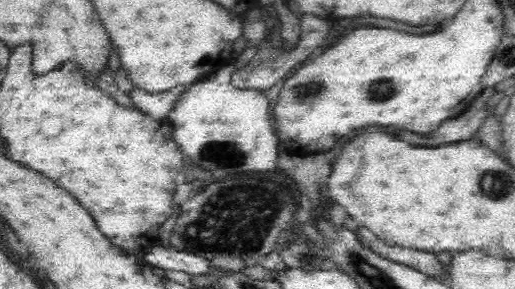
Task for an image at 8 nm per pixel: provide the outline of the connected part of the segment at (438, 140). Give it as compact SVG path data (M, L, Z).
M489 88L483 89L483 94L479 94L477 100L469 106L469 110L453 120L445 120L441 122L441 126L429 134L409 134L409 144L413 146L441 146L441 144L451 144L451 142L459 142L459 140L469 140L473 138L477 129L481 126L481 121L489 116L485 113L485 101L495 93Z

